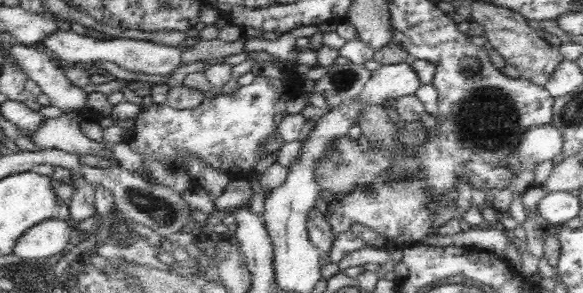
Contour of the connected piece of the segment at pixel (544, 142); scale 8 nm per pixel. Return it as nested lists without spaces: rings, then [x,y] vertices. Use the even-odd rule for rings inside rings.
[[[553,125],[531,127],[521,139],[521,145],[507,159],[509,167],[517,175],[517,181],[515,181],[517,185],[515,189],[511,189],[513,197],[531,189],[535,185],[533,169],[545,161],[561,159],[561,151],[563,151],[563,137],[557,127]]]

